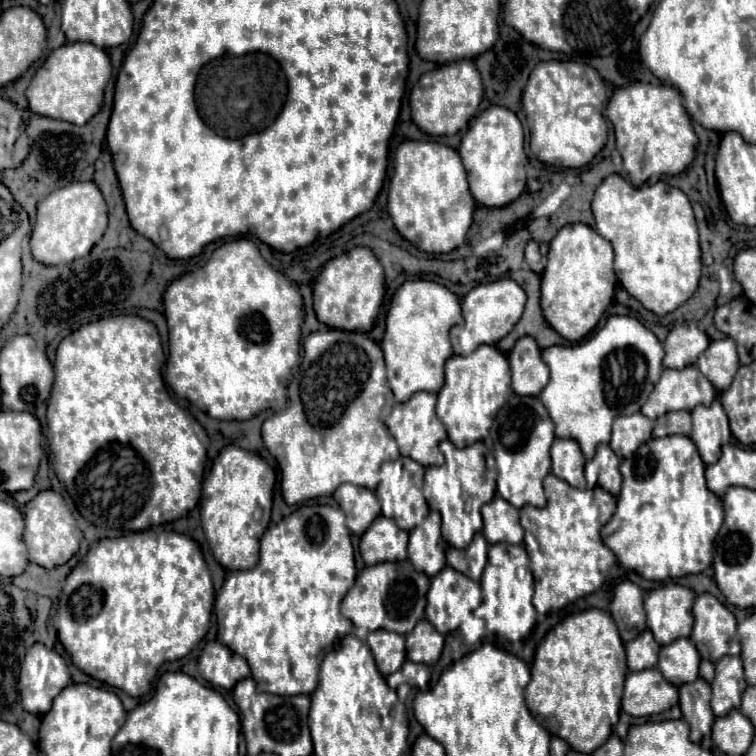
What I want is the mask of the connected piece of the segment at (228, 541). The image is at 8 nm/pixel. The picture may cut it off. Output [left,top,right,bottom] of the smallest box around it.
[199,445,275,569]

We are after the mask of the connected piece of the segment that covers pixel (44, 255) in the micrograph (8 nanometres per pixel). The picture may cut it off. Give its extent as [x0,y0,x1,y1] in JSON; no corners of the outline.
[31,181,107,265]

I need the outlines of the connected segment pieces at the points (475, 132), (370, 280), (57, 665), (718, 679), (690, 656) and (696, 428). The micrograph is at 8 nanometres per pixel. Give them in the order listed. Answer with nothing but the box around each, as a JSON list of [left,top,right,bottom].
[[459,107,525,207],[313,247,385,331],[19,643,71,715],[711,655,747,717],[657,639,699,687],[691,399,731,465]]

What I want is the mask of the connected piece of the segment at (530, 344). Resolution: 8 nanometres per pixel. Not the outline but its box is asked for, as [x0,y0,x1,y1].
[507,337,549,397]

